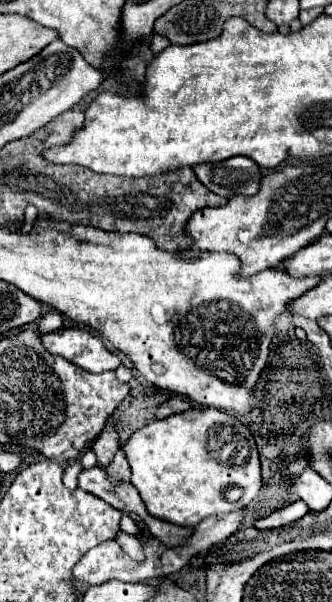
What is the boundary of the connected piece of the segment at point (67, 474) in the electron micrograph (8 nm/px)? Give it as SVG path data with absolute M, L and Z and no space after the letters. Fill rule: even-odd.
M79 462L69 464L69 466L65 468L65 472L63 472L63 484L65 484L67 488L71 488L71 490L77 488L77 476L79 476L79 470L83 470Z

